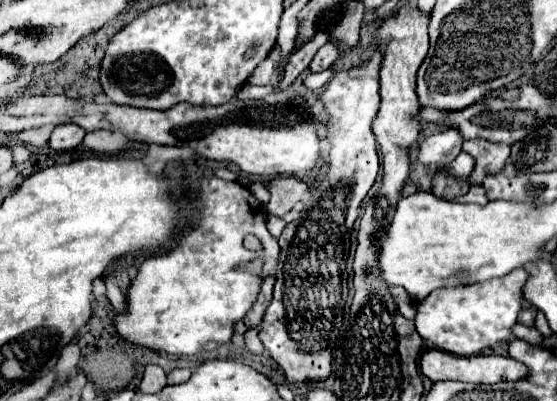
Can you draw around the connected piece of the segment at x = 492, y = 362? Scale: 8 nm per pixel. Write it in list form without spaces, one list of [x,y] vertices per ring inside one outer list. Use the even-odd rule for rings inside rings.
[[[427,349],[421,355],[419,361],[421,373],[431,379],[433,383],[437,381],[463,381],[463,383],[499,383],[499,381],[517,381],[527,375],[527,367],[511,357],[501,357],[501,355],[475,355],[475,357],[459,357],[451,355],[439,349]]]

